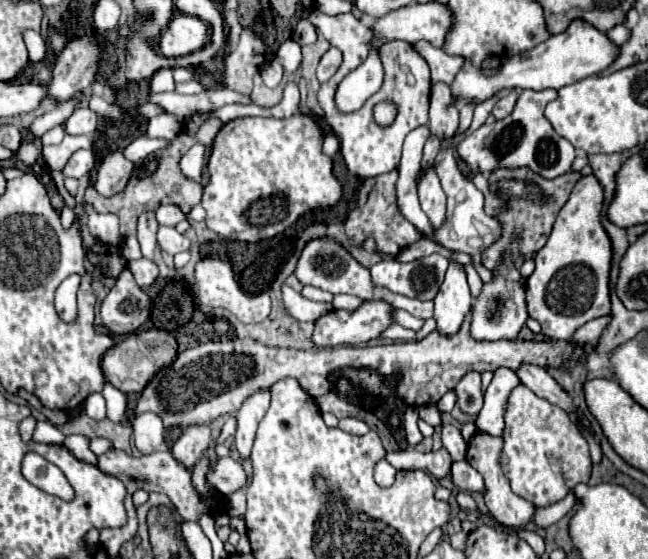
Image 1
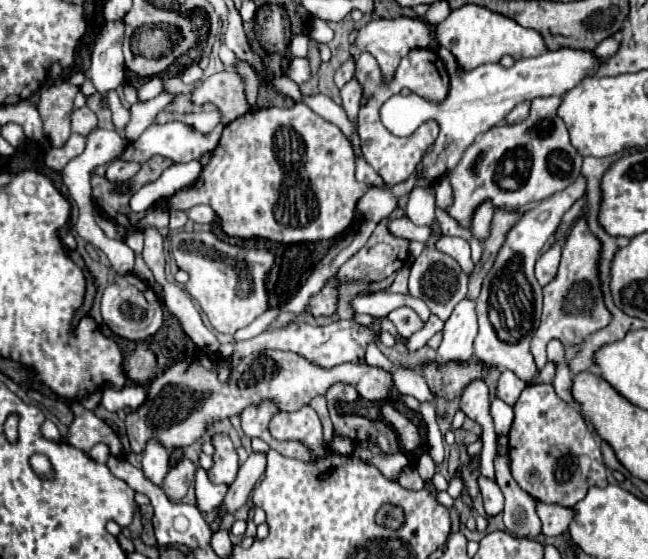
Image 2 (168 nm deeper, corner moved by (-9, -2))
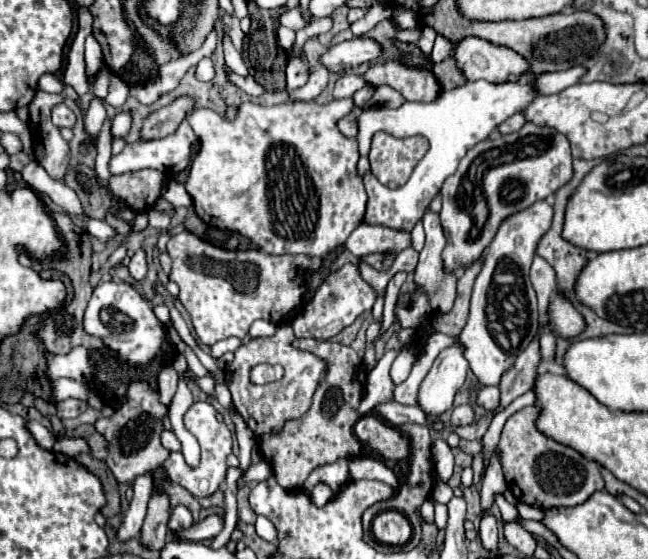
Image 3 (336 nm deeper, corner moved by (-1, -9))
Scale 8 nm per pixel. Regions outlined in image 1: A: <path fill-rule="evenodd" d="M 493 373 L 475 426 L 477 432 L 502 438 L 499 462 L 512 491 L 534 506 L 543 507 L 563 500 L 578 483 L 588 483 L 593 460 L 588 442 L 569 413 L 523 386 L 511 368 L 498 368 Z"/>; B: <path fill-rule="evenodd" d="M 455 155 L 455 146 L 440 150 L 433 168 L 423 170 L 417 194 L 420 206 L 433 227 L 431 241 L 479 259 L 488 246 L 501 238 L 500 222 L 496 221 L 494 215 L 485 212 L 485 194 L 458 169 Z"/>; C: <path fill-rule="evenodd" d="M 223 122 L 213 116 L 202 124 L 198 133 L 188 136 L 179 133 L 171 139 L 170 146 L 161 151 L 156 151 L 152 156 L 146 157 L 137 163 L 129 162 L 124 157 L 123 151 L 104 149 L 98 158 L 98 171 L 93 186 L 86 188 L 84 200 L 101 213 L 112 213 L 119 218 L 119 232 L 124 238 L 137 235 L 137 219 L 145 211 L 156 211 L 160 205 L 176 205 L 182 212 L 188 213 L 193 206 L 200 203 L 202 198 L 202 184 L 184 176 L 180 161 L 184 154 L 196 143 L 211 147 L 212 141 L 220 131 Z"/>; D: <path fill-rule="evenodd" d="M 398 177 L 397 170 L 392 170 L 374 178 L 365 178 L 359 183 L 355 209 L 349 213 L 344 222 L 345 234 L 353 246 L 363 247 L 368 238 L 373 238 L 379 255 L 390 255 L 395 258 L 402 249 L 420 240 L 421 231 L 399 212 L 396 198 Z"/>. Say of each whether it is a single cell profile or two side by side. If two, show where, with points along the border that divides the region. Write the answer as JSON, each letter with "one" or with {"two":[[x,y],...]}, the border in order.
{"A":{"two":[[521,383],[507,396],[503,411],[504,427],[500,434],[501,436]]},"B":{"two":[[433,167],[446,197],[443,221],[438,227],[433,229]]},"C":{"two":[[134,163],[127,183],[117,193],[106,197],[93,186]]},"D":"one"}

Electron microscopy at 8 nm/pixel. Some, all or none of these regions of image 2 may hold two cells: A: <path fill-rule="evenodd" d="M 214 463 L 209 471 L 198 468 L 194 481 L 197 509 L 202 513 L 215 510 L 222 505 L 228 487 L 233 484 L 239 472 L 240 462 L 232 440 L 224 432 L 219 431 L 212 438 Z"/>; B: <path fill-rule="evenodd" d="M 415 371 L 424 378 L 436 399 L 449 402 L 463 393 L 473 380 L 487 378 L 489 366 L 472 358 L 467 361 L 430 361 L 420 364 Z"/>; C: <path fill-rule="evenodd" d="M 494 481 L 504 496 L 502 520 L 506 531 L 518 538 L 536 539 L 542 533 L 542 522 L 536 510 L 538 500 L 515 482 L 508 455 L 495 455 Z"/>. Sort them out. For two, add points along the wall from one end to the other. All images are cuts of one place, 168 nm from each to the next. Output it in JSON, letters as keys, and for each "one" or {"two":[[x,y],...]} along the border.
{"A":{"two":[[207,471],[206,474],[213,483],[223,483],[227,487]]},"B":"one","C":"one"}

